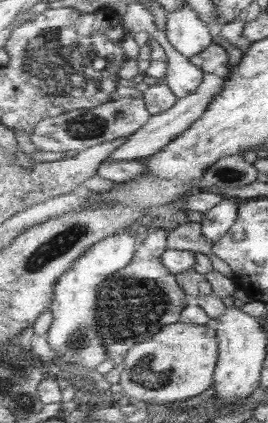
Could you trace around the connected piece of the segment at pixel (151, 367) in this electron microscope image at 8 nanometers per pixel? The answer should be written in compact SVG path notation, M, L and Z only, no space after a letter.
M168 324L145 342L135 345L126 356L119 384L129 397L148 404L169 406L184 401L214 386L220 342L213 325Z

